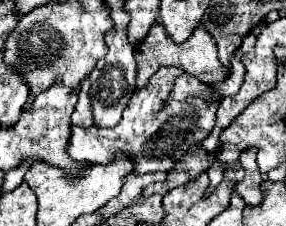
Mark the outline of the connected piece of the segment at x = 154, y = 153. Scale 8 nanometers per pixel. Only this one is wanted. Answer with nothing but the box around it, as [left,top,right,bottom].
[67,49,243,173]

